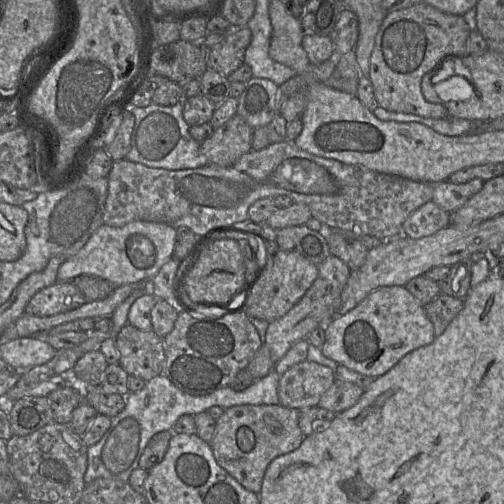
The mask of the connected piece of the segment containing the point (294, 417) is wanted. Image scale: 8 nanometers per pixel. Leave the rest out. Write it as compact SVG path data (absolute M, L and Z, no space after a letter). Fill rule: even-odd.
M241 405L225 409L216 420L209 443L217 464L246 490L259 494L268 465L277 457L299 448L304 435L299 427L299 410L282 405Z

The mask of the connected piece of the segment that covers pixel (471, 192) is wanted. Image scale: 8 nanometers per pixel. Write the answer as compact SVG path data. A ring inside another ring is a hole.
M475 178L461 184L449 181L436 183L431 201L442 209L452 213L477 194L482 189L484 182L479 178Z

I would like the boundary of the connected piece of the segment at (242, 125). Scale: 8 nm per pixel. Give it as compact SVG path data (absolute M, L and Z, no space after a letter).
M235 114L200 144L200 152L209 164L231 166L252 150L252 130L241 116Z

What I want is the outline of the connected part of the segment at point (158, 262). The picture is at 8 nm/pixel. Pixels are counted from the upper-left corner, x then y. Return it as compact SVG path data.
M133 221L120 227L101 225L75 255L59 267L57 282L71 282L80 275L92 275L120 287L150 281L172 256L176 228L160 222Z

